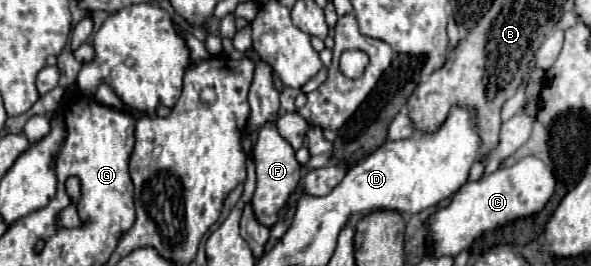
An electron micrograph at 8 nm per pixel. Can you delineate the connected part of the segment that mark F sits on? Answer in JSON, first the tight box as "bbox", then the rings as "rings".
{"bbox":[252,120,300,226],"rings":[[[270,120],[264,124],[258,132],[258,140],[254,144],[254,158],[256,158],[256,192],[252,196],[252,208],[258,218],[258,222],[272,226],[278,222],[278,212],[286,206],[288,196],[296,188],[300,180],[300,164],[294,156],[294,148],[280,136],[276,128],[276,120]]]}

